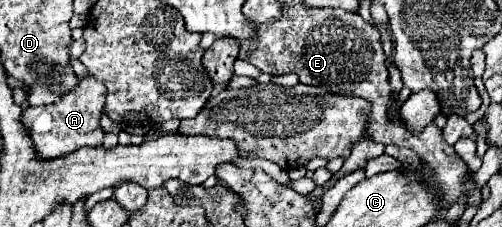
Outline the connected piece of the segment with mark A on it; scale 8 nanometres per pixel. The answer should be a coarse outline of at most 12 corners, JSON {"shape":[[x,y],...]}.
{"shape":[[94,76],[52,106],[26,108],[38,158],[102,146],[106,86]]}

